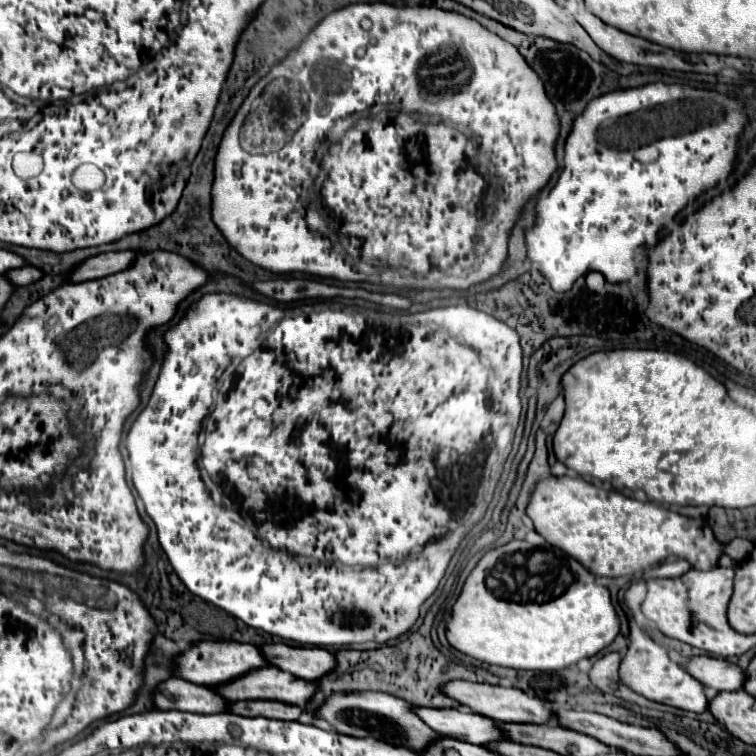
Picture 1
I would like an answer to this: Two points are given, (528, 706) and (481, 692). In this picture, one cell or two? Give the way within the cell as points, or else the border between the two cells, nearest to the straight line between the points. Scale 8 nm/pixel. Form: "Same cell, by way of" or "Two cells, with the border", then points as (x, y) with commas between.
Same cell, by way of (503, 700)

